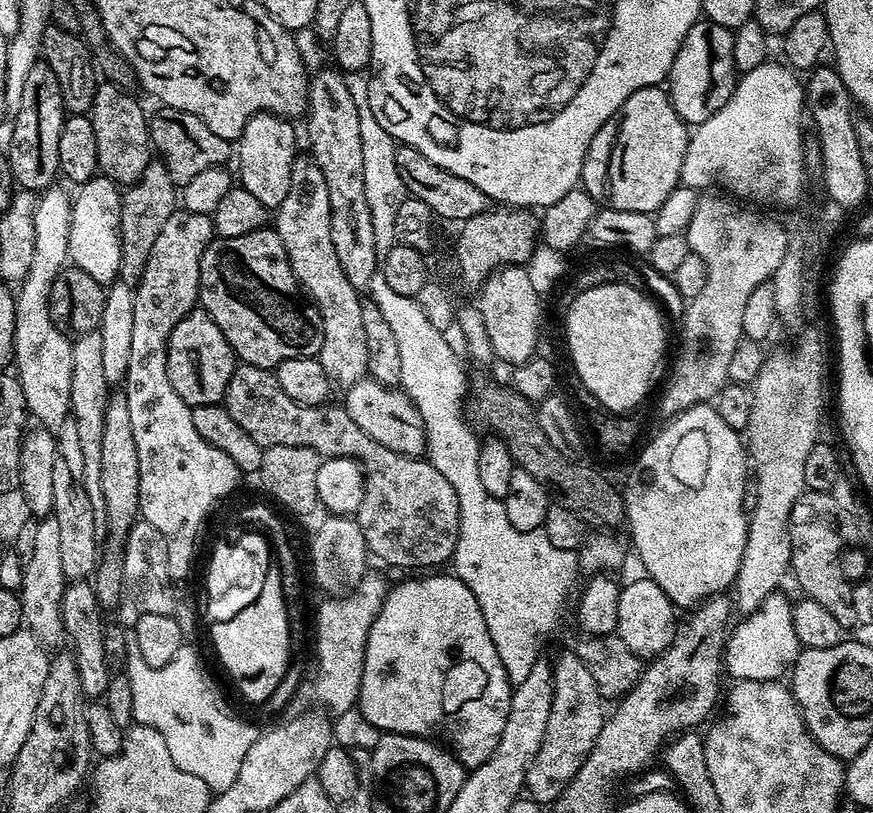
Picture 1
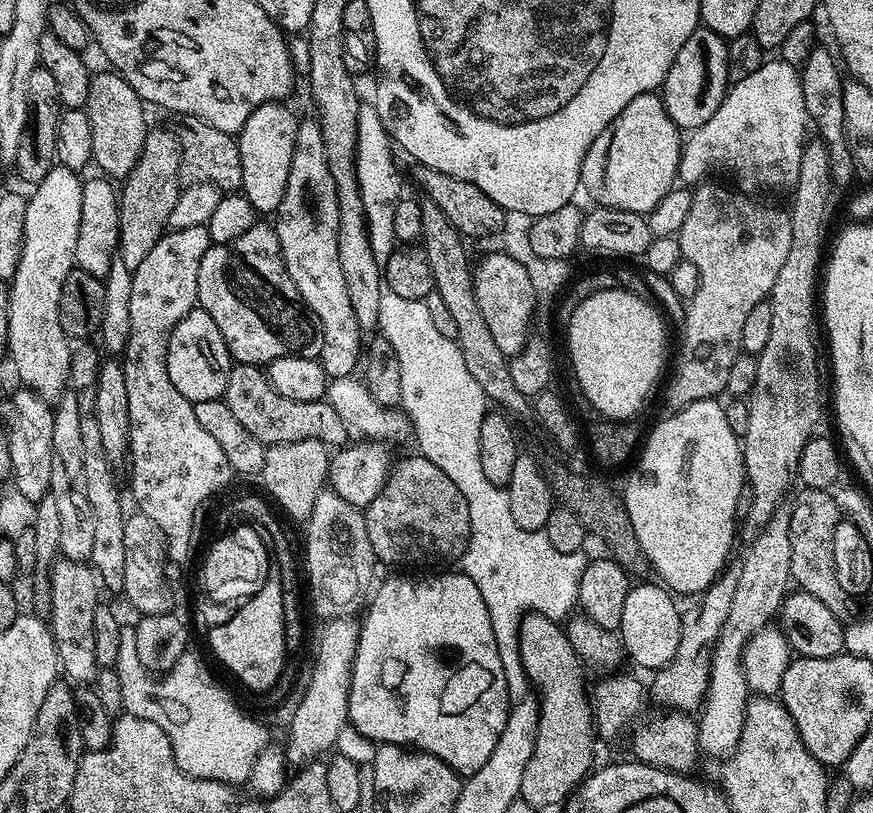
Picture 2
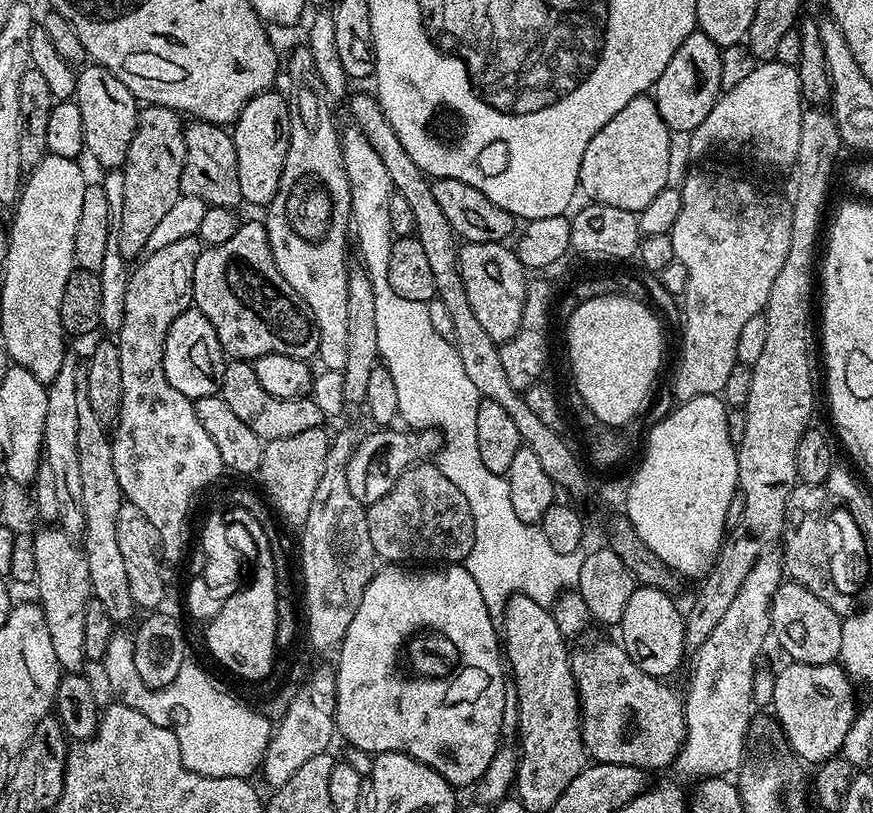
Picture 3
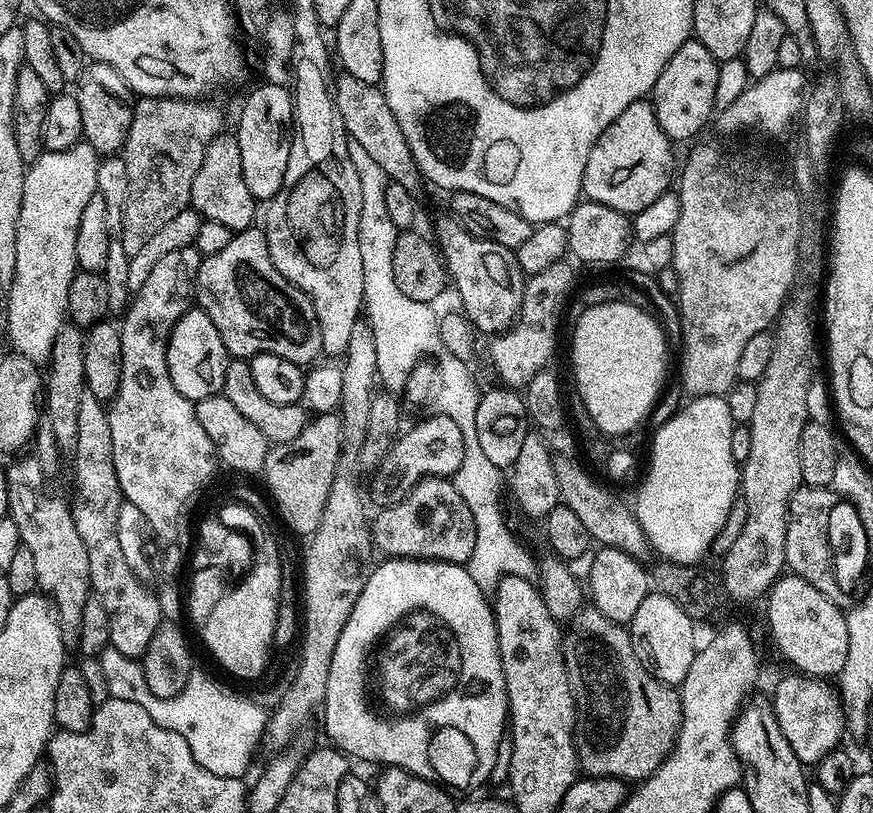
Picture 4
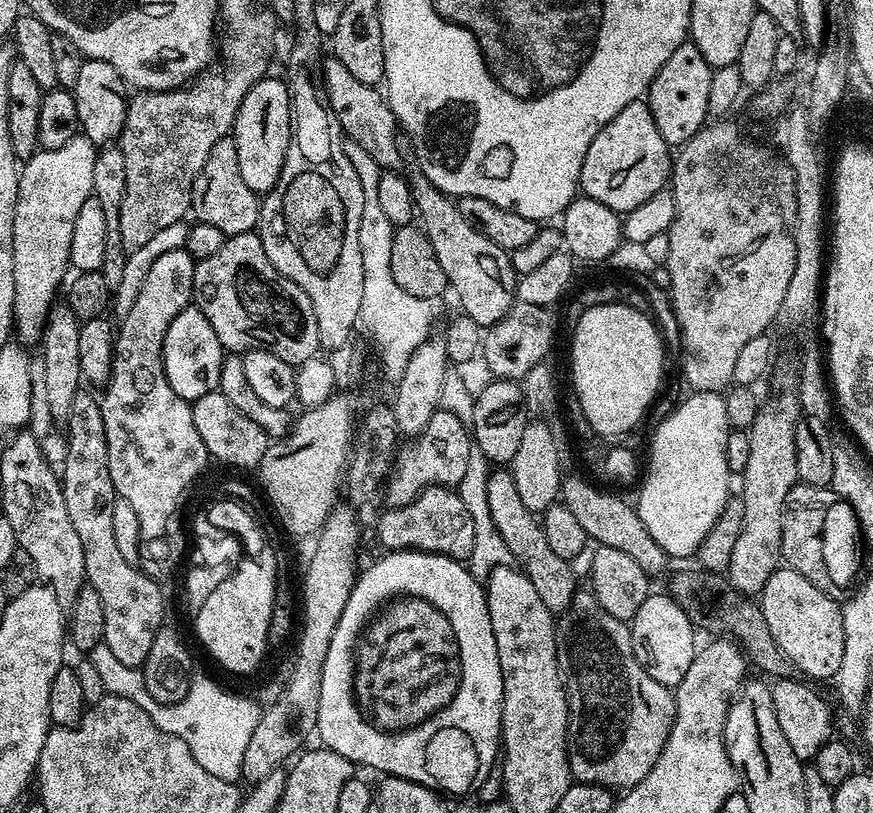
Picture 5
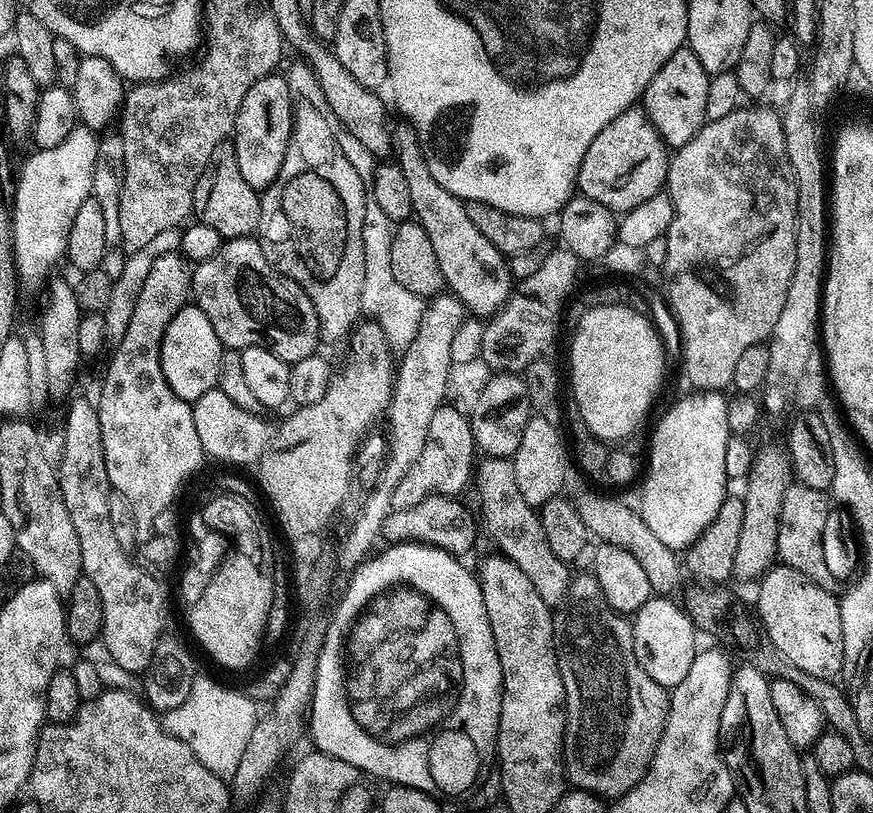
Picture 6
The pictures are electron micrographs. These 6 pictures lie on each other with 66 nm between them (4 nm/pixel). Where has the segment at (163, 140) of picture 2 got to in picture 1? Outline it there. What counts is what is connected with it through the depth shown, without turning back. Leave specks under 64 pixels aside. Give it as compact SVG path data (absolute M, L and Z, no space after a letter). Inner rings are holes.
M153 162L142 170L142 178L138 182L127 185L120 201L122 206L122 222L120 223L120 237L122 238L122 262L120 263L120 280L125 284L136 285L142 278L142 270L146 270L146 258L150 258L150 250L154 246L154 241L158 239L159 232L170 218L172 212L178 208L178 185L170 178L163 162Z

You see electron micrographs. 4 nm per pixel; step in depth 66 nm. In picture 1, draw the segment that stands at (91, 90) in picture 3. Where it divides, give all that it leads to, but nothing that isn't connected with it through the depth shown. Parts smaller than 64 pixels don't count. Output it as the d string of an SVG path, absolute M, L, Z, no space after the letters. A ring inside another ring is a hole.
M97 83L90 113L94 126L94 139L98 142L98 169L103 175L109 176L117 186L138 182L138 178L142 178L142 170L146 170L146 166L154 160L152 139L148 133L148 116L143 106L132 95L131 91L119 88L117 84Z

